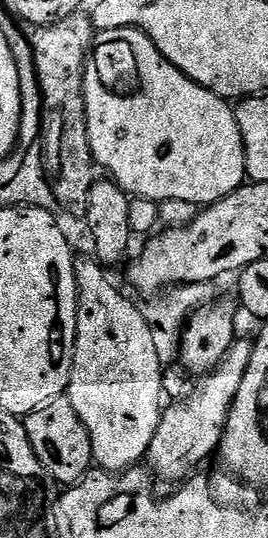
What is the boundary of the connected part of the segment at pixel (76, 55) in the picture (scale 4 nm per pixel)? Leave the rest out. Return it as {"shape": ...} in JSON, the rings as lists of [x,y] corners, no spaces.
{"shape":[[[82,16],[65,17],[51,25],[35,28],[29,34],[42,92],[40,153],[45,158],[46,178],[57,204],[65,212],[77,215],[85,214],[90,205],[88,195],[96,180],[96,162],[90,150],[84,99],[86,62],[94,48],[96,28]]]}

